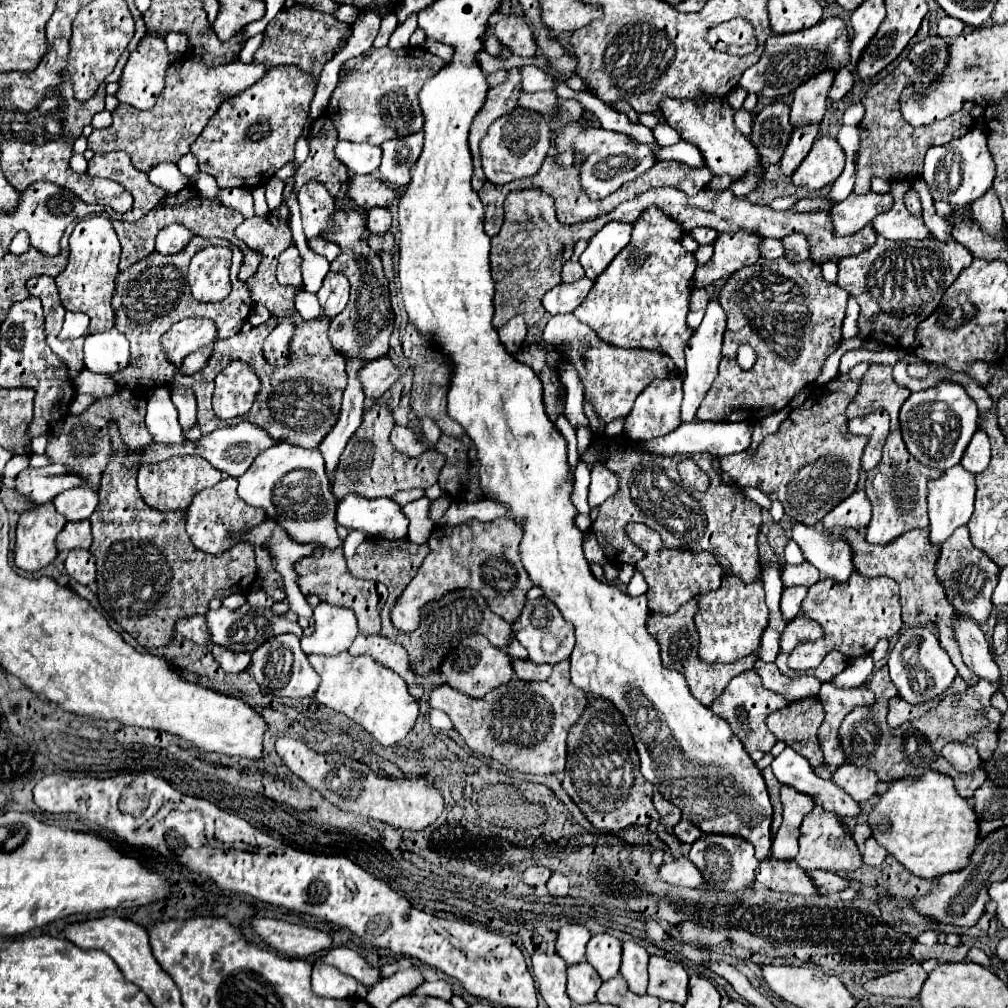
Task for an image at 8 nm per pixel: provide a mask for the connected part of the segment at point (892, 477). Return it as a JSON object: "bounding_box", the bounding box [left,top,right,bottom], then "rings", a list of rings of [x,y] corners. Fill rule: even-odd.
{"bounding_box":[866,450,944,544],"rings":[[[892,450],[884,452],[884,460],[868,472],[866,478],[866,494],[872,502],[872,520],[866,528],[866,540],[872,544],[888,544],[890,540],[898,538],[900,534],[912,528],[926,528],[928,526],[928,510],[926,510],[926,496],[928,496],[928,482],[940,478],[944,472],[936,468],[922,466],[916,462],[906,450],[906,462],[900,462],[892,456]]]}

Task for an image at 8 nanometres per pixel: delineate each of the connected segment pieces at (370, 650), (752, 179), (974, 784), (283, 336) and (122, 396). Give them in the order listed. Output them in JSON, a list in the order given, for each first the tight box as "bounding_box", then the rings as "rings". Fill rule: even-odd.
[{"bounding_box":[348,634,424,696],"rings":[[[358,634],[356,640],[352,642],[352,646],[348,648],[348,654],[352,654],[352,656],[362,656],[362,654],[372,656],[382,666],[388,666],[390,670],[400,674],[406,680],[408,690],[410,690],[412,696],[422,696],[424,694],[424,690],[418,686],[416,674],[410,670],[408,654],[406,654],[406,650],[400,644],[388,642],[386,638],[382,638],[378,634],[376,636]]]},{"bounding_box":[730,174,760,196],"rings":[[[748,174],[746,178],[742,178],[738,182],[732,182],[730,188],[732,188],[732,192],[736,196],[746,196],[746,194],[750,194],[758,186],[758,182],[760,182],[760,178],[756,178],[754,174]]]},{"bounding_box":[838,666,1000,798],"rings":[[[888,666],[874,670],[872,680],[868,682],[868,688],[872,688],[872,692],[876,694],[876,702],[872,706],[858,706],[840,724],[838,736],[840,736],[840,746],[846,754],[846,762],[874,770],[882,782],[890,782],[894,778],[904,778],[904,776],[922,776],[928,770],[940,770],[942,774],[954,780],[954,786],[962,798],[970,798],[974,790],[984,784],[986,770],[962,774],[946,762],[940,750],[946,742],[966,742],[966,744],[978,746],[984,760],[990,758],[992,750],[996,748],[996,732],[998,732],[996,728],[1000,722],[1000,712],[990,706],[990,696],[998,688],[996,684],[980,678],[978,684],[968,688],[964,694],[946,696],[936,706],[936,710],[930,710],[920,720],[904,724],[896,730],[886,724],[888,700],[898,694],[896,686],[892,684],[888,676]],[[976,710],[984,710],[984,716],[976,716]]]},{"bounding_box":[264,320,294,366],"rings":[[[288,320],[280,322],[280,326],[276,326],[276,330],[264,340],[264,358],[268,362],[272,362],[274,366],[282,366],[288,360],[290,348],[288,348],[288,340],[292,338],[294,328]]]},{"bounding_box":[46,390,152,490],"rings":[[[122,390],[114,396],[96,400],[82,414],[68,414],[50,430],[46,456],[52,464],[58,462],[68,466],[68,470],[76,470],[76,474],[84,474],[86,486],[90,486],[90,490],[96,490],[96,486],[100,484],[100,474],[104,472],[106,462],[112,454],[112,444],[108,438],[108,422],[112,420],[118,422],[122,440],[126,442],[128,448],[134,450],[140,446],[148,446],[152,442],[152,436],[144,426],[144,414],[146,414],[146,396],[136,390]]]}]

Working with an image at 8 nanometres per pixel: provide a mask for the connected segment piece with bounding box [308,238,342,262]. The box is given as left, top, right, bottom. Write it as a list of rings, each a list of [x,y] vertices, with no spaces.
[[[314,238],[314,240],[308,240],[308,246],[310,246],[316,254],[324,256],[328,262],[332,262],[332,260],[342,252],[340,246],[336,246],[334,242],[330,242],[330,240],[326,240],[326,238]]]

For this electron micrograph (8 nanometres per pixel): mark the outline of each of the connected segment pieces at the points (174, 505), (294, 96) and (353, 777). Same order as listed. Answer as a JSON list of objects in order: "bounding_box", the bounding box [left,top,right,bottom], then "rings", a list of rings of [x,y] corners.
[{"bounding_box":[138,456,220,510],"rings":[[[200,456],[168,458],[168,462],[156,462],[156,466],[140,466],[138,470],[138,490],[148,506],[156,510],[186,510],[194,494],[220,482],[220,470]]]},{"bounding_box":[190,66,318,188],"rings":[[[298,66],[270,68],[248,90],[232,96],[210,118],[190,152],[196,154],[200,172],[216,178],[218,188],[252,188],[266,184],[276,170],[294,160],[296,140],[308,120],[310,102],[318,80]]]},{"bounding_box":[276,738,444,830],"rings":[[[278,738],[276,752],[286,762],[286,766],[300,776],[308,786],[316,788],[326,800],[338,806],[344,812],[362,814],[394,828],[404,830],[424,830],[430,826],[444,810],[442,794],[422,780],[382,780],[378,778],[366,764],[356,762],[350,756],[334,754],[318,754],[310,750],[304,742],[294,738]]]}]

